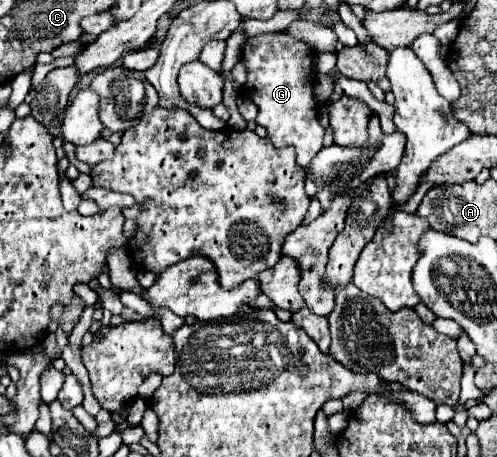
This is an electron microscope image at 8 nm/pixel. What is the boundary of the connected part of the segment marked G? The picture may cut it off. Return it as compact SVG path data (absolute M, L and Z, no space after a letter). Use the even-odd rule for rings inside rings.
M266 32L246 40L242 58L248 70L248 82L242 94L258 106L256 124L266 128L274 148L296 148L296 162L306 170L306 194L314 196L320 190L320 182L310 174L310 162L324 148L322 138L326 132L318 120L318 102L314 100L314 50L306 42L294 40L288 32Z

